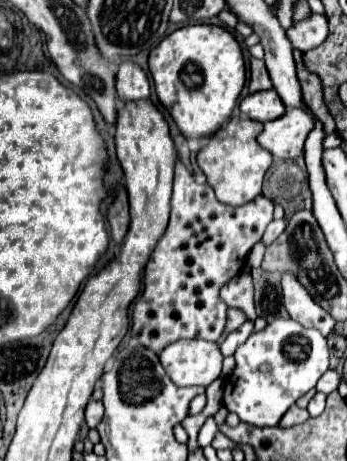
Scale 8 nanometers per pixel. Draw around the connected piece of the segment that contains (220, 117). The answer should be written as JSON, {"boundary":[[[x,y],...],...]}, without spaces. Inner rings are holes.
{"boundary":[[[187,25],[167,35],[151,53],[149,53],[149,73],[155,83],[155,93],[161,105],[173,117],[177,129],[185,139],[207,139],[215,135],[225,121],[229,121],[237,97],[245,85],[245,61],[239,43],[233,33],[223,27],[213,25]]]}

